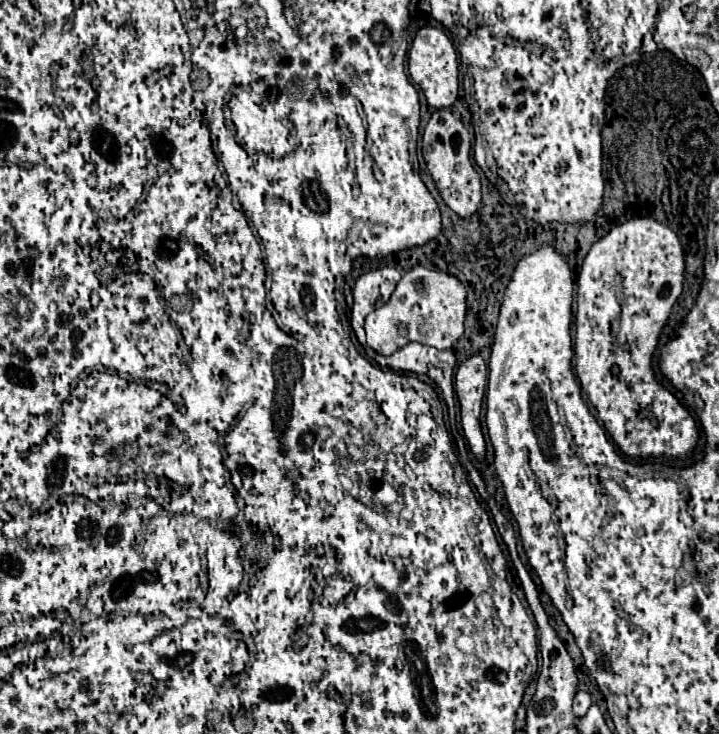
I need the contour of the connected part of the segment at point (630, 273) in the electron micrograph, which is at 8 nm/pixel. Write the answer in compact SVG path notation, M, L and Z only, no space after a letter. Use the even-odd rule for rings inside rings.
M633 218L633 222L613 226L609 234L591 246L577 276L575 370L607 432L627 456L687 458L697 444L699 434L693 416L671 392L655 382L651 370L651 356L657 348L659 334L683 288L683 270L685 260L677 234L653 218Z

